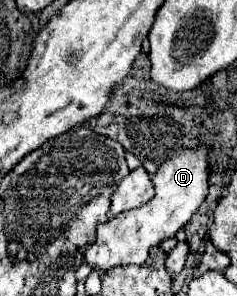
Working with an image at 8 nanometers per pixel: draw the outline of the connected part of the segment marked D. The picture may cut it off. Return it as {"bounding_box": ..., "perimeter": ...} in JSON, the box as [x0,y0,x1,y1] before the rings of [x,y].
{"bounding_box":[83,147,207,275],"perimeter":[[[207,147],[185,149],[165,161],[153,177],[155,197],[147,205],[125,211],[105,223],[97,223],[97,239],[83,249],[85,263],[99,275],[105,275],[109,269],[115,269],[119,265],[143,263],[149,257],[149,249],[157,247],[163,239],[175,237],[175,233],[187,225],[191,215],[205,201],[207,177]]]}

